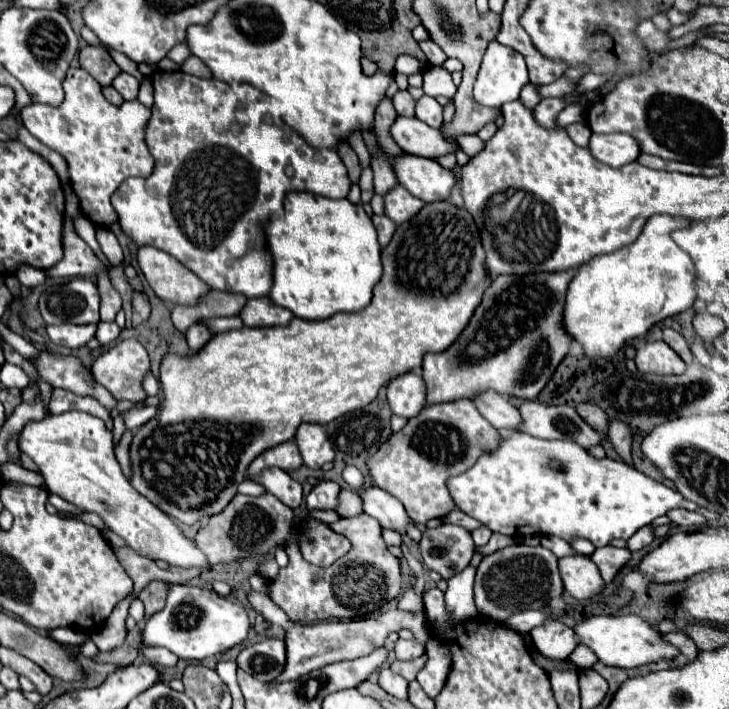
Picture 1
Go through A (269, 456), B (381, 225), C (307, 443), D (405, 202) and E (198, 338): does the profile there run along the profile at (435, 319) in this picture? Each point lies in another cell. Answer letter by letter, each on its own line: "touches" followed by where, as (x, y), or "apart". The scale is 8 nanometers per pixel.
A: touches (265, 450)
B: touches (391, 238)
C: touches (308, 422)
D: touches (411, 216)
E: touches (202, 347)

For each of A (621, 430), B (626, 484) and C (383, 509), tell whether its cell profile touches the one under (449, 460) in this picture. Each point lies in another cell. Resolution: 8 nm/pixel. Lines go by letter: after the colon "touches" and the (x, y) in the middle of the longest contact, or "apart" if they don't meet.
A: apart
B: touches (467, 470)
C: touches (400, 502)

